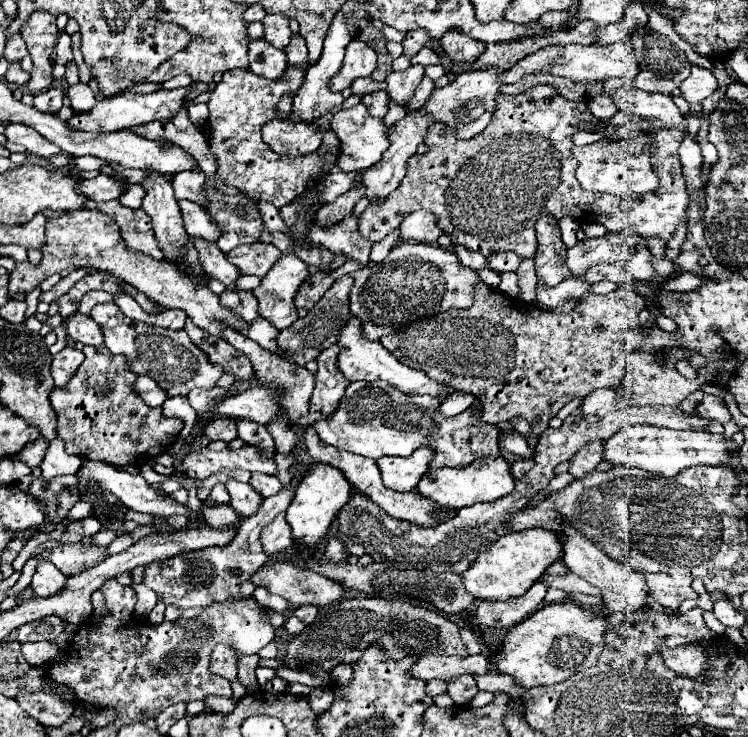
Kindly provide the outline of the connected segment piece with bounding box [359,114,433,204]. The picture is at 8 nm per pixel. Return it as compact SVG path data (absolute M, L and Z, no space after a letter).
M407 114L405 118L401 118L401 120L393 126L391 136L389 136L389 140L391 140L389 150L383 154L383 158L381 158L375 166L371 166L369 170L365 170L365 172L359 176L359 184L365 186L365 198L369 200L369 204L383 202L383 200L399 186L399 182L403 180L405 170L407 170L407 158L415 154L417 144L423 142L423 138L425 138L425 134L427 134L427 126L429 126L431 122L433 122L433 120L431 120L429 116L415 118L413 114Z

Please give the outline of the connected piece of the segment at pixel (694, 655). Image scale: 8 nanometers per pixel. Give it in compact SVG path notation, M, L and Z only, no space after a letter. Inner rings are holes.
M689 644L689 646L681 646L675 650L665 650L663 658L665 658L665 666L683 674L683 676L691 676L695 680L701 678L701 670L703 670L703 662L707 660L707 650L697 646L697 644Z

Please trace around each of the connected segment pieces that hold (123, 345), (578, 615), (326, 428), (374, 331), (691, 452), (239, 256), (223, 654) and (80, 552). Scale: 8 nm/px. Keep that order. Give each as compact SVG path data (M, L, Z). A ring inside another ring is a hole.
M115 302L95 306L89 316L99 324L105 346L111 350L111 354L125 354L135 374L151 376L163 390L167 390L171 398L187 396L193 388L213 388L215 382L223 376L223 368L213 366L209 358L189 340L185 330L165 330L131 320L119 310Z
M567 600L561 604L549 604L533 612L527 620L515 624L503 642L501 656L497 658L499 674L513 676L515 684L523 688L551 686L567 680L569 676L583 672L597 664L597 658L605 646L605 618L593 618L591 610ZM525 670L525 678L523 678Z
M351 382L337 412L315 424L315 430L325 444L373 460L381 456L411 456L411 452L421 446L429 446L435 452L429 464L431 468L465 468L479 458L495 458L495 434L499 434L497 426L475 420L475 412L469 410L459 416L445 418L439 414L439 404L441 402L435 402L431 396L407 396L405 392L399 392L399 388L391 388L391 384ZM353 396L355 410L349 402Z
M401 242L377 266L355 270L349 276L353 278L349 310L361 320L369 340L379 340L405 324L445 312L453 306L469 308L473 302L473 288L481 282L471 268L461 266L453 252L423 242Z
M623 426L609 440L603 442L603 460L613 466L633 466L647 472L655 472L667 478L679 474L679 470L709 464L715 466L719 462L727 464L729 454L725 448L725 440L719 434L709 434L703 430L671 430L659 426Z
M249 244L249 246L237 246L227 254L227 260L239 268L241 274L251 274L257 278L263 278L269 268L279 258L279 250L275 250L271 244Z
M217 644L215 652L213 652L213 658L211 658L209 670L213 674L219 674L219 676L233 682L233 680L237 680L237 660L239 660L237 654L229 646Z
M63 544L59 548L53 548L49 554L49 560L65 572L65 576L73 576L81 570L93 568L95 564L103 562L107 558L107 548L103 546L83 546L83 544Z

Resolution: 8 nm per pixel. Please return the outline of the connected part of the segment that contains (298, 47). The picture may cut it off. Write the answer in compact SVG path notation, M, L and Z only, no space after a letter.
M291 36L291 42L285 48L285 54L287 54L287 64L289 66L303 68L303 70L309 68L309 62L307 62L307 46L305 46L305 40L301 36Z

